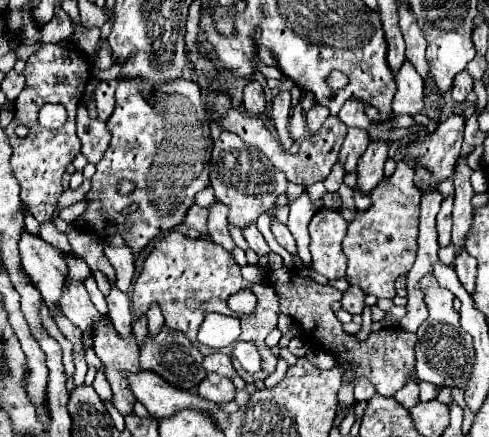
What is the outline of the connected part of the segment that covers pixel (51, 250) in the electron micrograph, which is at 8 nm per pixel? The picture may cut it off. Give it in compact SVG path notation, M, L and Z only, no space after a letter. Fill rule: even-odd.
M24 232L20 238L20 256L22 268L40 290L42 300L54 318L62 288L66 286L66 264L62 264L60 250L46 244L40 236Z

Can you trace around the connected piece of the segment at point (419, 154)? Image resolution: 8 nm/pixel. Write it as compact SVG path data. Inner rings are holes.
M450 116L440 122L438 130L416 138L406 146L404 158L416 160L422 168L426 168L436 182L450 178L456 170L456 160L460 154L460 144L464 136L464 120L462 116Z

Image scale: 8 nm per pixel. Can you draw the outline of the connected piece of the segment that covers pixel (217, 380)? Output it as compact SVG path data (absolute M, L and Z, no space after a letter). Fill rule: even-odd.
M208 372L202 384L198 386L198 396L216 404L232 402L234 394L236 394L236 386L232 384L232 380L226 376L218 376L214 372Z

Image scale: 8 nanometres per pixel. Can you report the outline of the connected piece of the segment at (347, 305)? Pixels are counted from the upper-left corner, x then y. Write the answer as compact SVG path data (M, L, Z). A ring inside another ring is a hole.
M350 286L342 296L342 308L350 314L362 314L364 310L364 292L358 286Z

